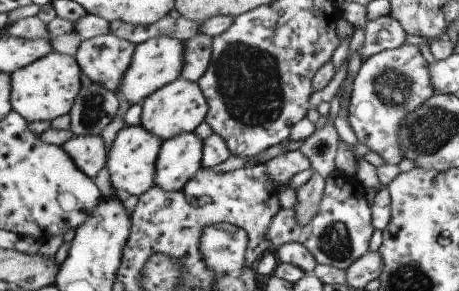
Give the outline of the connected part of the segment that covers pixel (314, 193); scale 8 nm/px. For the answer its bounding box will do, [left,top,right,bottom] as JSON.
[296,170,327,226]

